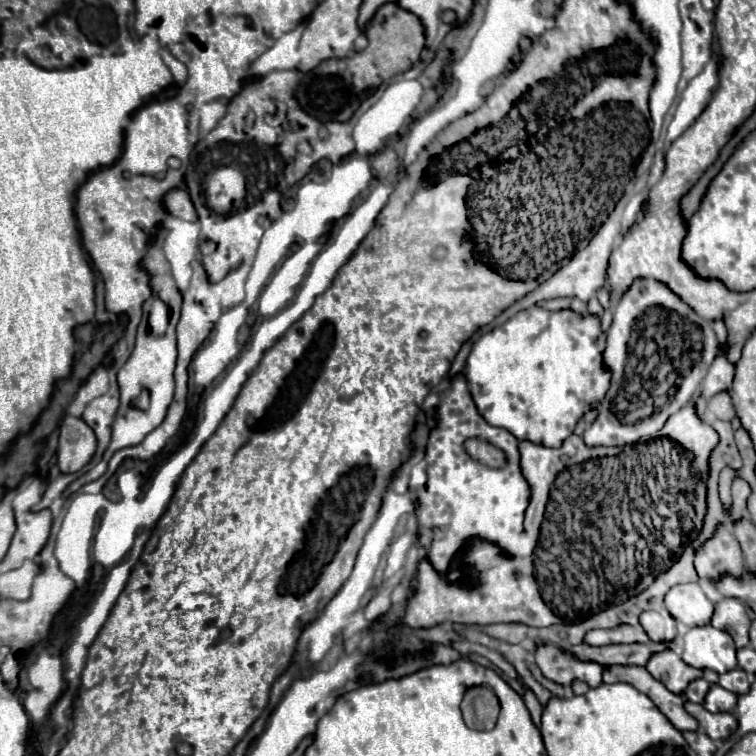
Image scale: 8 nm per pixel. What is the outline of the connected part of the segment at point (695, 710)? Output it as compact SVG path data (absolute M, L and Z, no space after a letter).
M686 702L684 708L688 710L688 714L692 714L698 720L698 724L706 730L706 734L712 740L726 740L738 728L738 720L730 712L712 714L704 706L694 704L694 702Z

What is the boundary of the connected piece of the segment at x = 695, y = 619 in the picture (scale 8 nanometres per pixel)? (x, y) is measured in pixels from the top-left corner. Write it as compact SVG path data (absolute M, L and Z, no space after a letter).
M680 584L666 594L668 612L684 626L706 626L712 620L714 604L700 584Z

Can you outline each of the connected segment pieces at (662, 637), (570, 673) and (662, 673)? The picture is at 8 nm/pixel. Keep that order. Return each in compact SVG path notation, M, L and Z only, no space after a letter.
M648 610L640 614L640 624L646 630L646 634L650 636L652 642L660 644L660 642L672 642L678 634L676 630L676 620L666 612L666 610Z
M536 642L536 664L542 674L562 686L572 686L574 680L586 682L590 688L602 684L602 666L596 662L580 662L574 656L554 648L552 644Z
M662 650L662 654L652 654L646 668L656 680L660 680L674 694L682 694L692 680L702 678L702 670L686 666L686 662L682 662L682 658L672 650Z

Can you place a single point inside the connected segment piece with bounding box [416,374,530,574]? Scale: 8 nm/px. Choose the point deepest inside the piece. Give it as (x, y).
(463, 499)

